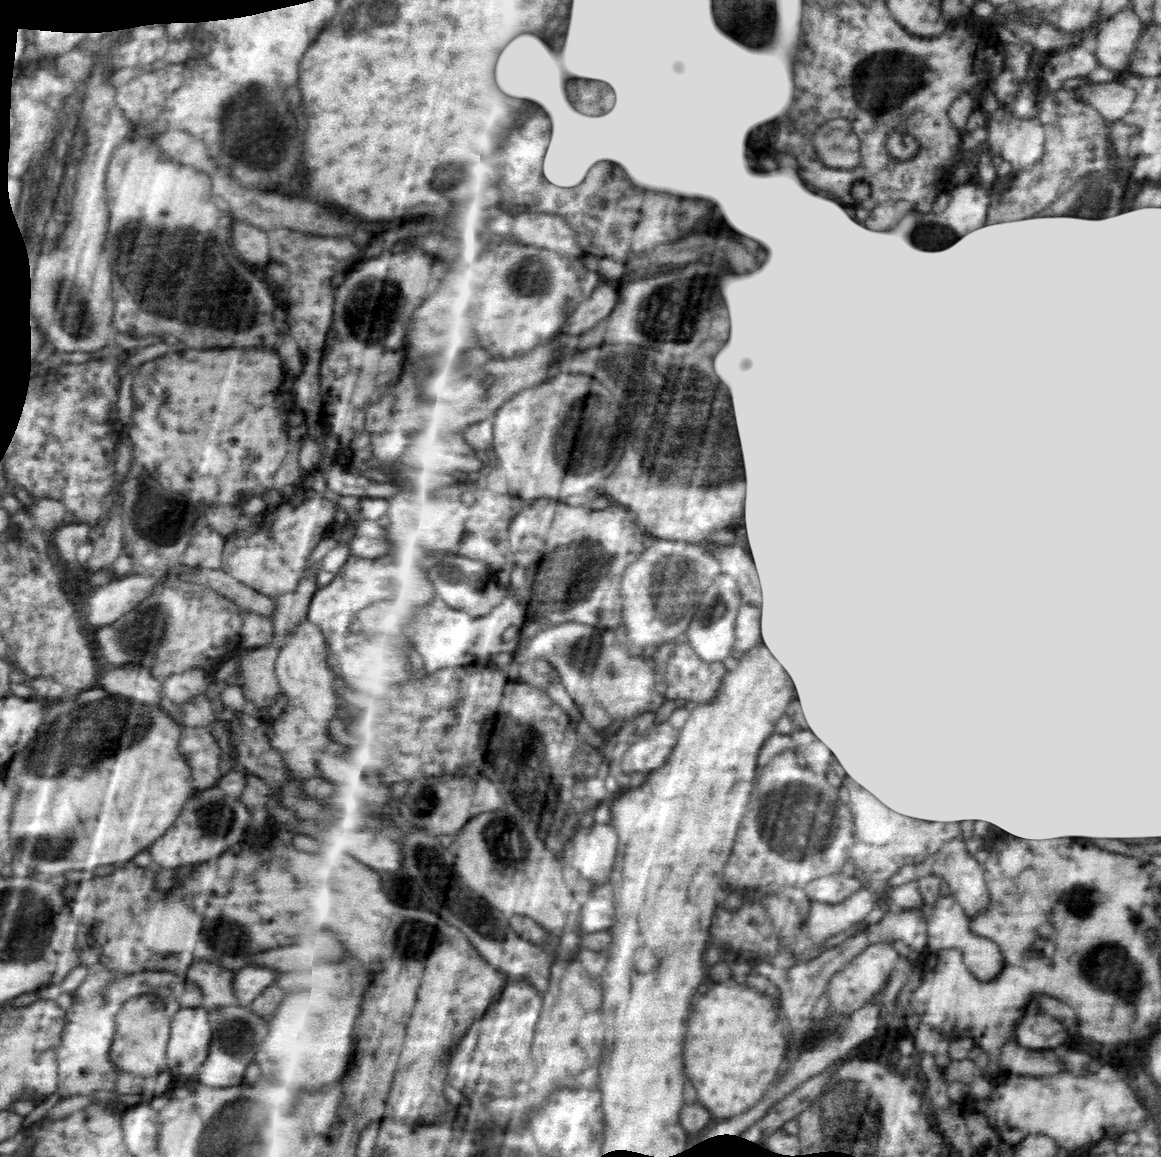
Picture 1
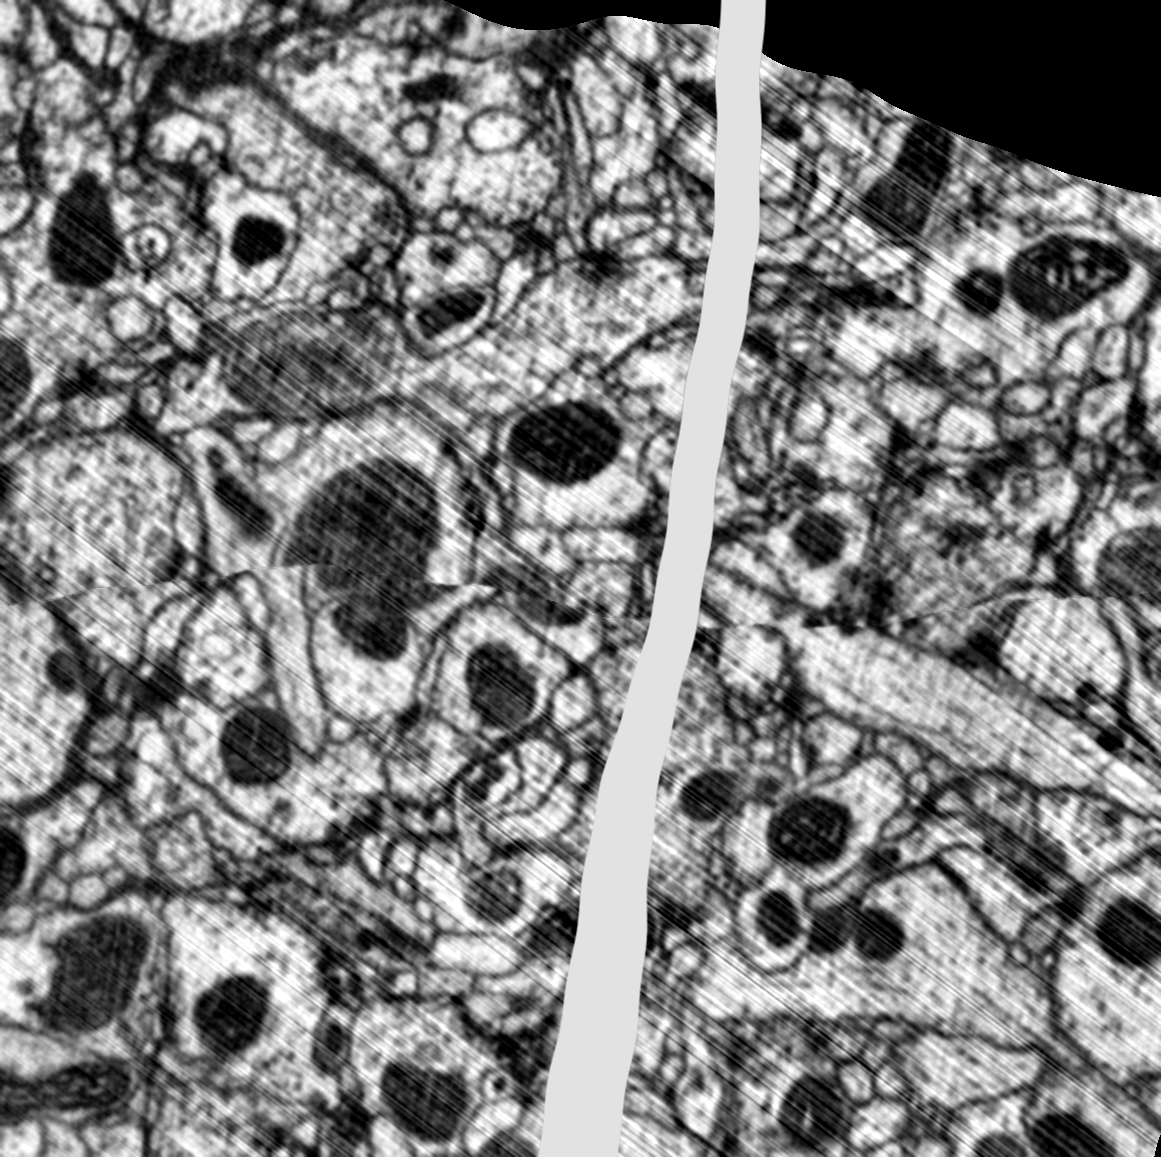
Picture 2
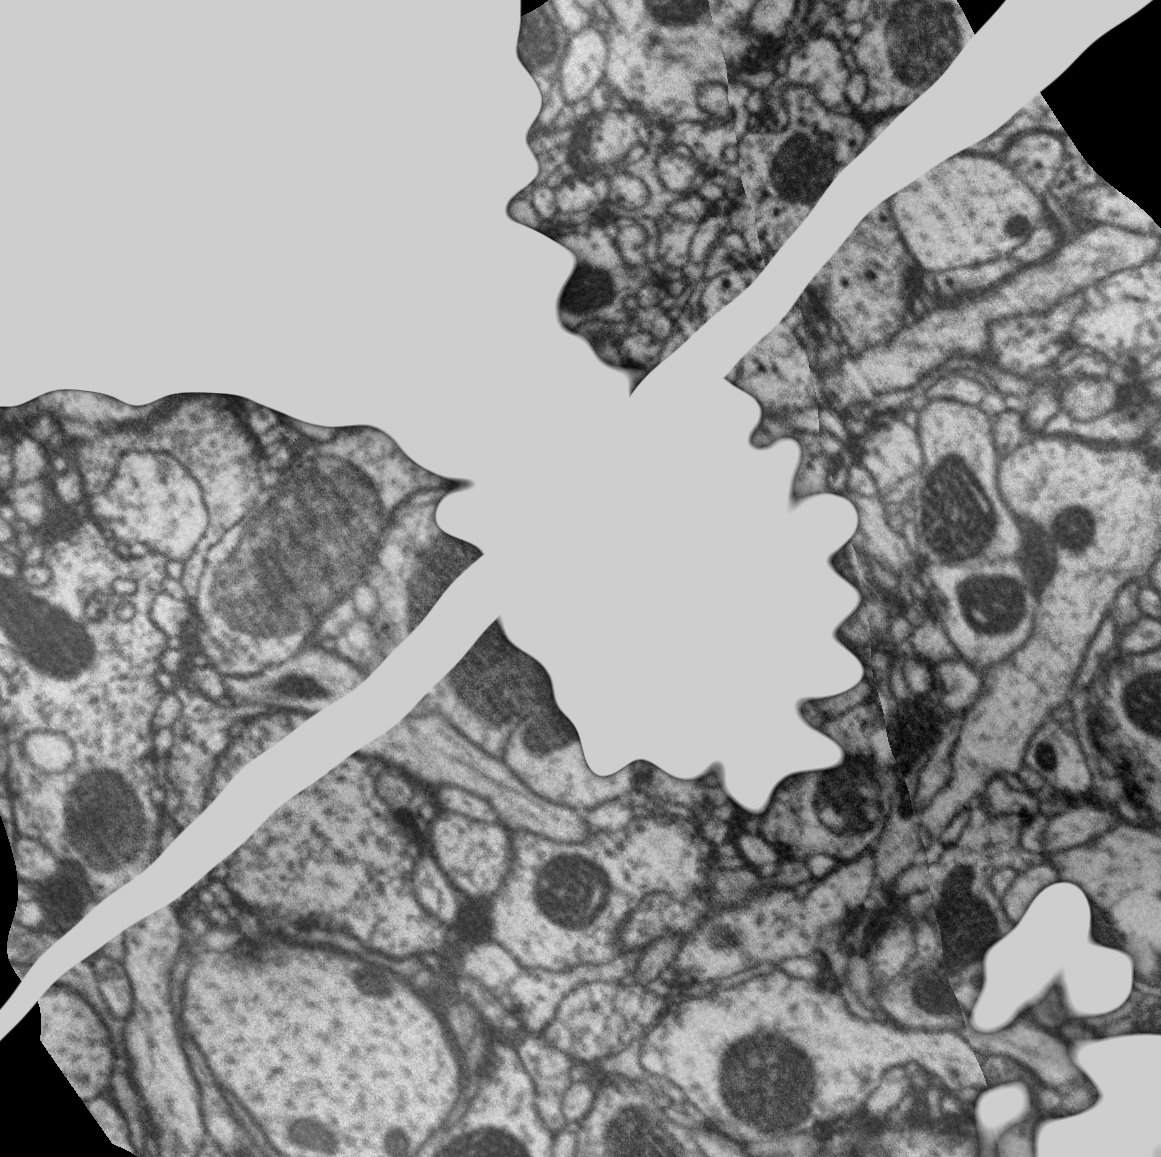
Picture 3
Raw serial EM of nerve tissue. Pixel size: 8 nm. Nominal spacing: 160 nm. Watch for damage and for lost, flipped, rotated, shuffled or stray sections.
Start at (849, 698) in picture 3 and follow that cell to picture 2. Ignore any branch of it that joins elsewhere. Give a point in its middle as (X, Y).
(558, 812)

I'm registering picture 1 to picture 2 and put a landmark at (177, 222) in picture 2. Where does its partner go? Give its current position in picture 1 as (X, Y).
(940, 163)

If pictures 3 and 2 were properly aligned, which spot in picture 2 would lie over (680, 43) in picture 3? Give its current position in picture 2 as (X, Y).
(1003, 317)

